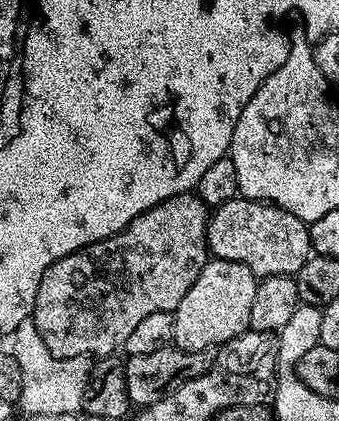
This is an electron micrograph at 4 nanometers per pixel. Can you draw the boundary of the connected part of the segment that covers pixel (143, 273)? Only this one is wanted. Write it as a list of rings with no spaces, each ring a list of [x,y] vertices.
[[[193,191],[181,192],[140,214],[115,236],[89,244],[78,252],[60,258],[40,278],[32,317],[44,344],[54,356],[105,358],[115,355],[125,345],[128,334],[144,318],[161,312],[175,312],[192,282],[200,278],[208,259],[206,234],[211,213],[208,205]]]

